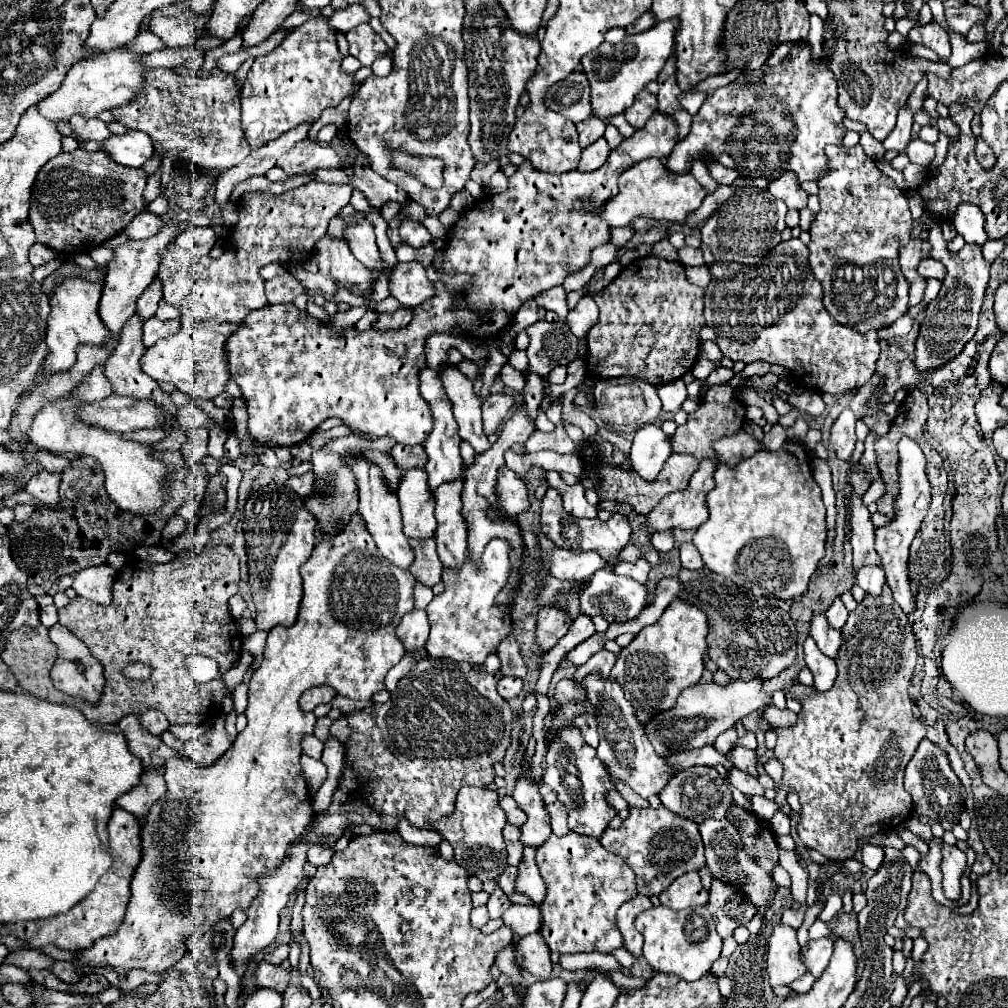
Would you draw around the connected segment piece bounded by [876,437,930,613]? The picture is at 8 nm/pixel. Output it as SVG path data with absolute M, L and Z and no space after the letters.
M904 437L898 443L900 449L900 495L896 499L896 515L890 521L888 527L878 527L876 529L876 551L882 559L882 569L886 573L886 581L894 593L894 601L904 609L904 613L912 613L916 609L916 599L914 591L910 587L910 577L908 577L908 549L910 543L922 523L922 519L928 513L930 505L930 483L926 479L926 459L922 449L912 441L910 437Z

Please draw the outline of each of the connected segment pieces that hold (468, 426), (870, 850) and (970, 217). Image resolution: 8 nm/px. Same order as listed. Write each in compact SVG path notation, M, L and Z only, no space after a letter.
M444 367L440 371L440 379L444 383L448 399L454 405L454 417L460 427L460 437L468 441L476 453L484 453L486 449L490 449L490 441L482 433L482 401L474 393L472 383L454 367Z
M866 843L866 845L862 847L862 863L864 863L868 869L876 871L876 869L880 867L882 859L884 859L884 849L882 849L882 847L876 847L876 845L872 845L872 843Z
M960 205L954 219L952 219L958 235L964 237L966 243L980 245L980 233L984 231L984 215L974 205Z

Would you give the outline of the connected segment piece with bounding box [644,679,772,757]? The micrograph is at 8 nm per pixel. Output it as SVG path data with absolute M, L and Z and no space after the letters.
M750 679L750 681L734 681L726 687L708 683L708 685L694 685L680 693L678 703L674 709L660 713L654 717L644 729L654 745L656 753L660 757L666 757L674 751L688 751L702 745L712 745L714 739L730 729L738 719L744 719L746 715L772 705L772 697L762 691L762 679Z

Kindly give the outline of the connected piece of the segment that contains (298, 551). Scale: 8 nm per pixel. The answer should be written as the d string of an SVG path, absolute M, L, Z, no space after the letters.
M260 495L258 499L246 501L244 513L242 527L246 535L252 601L256 605L256 631L270 631L278 625L290 627L298 617L298 605L302 601L300 565L310 559L310 551L318 543L316 519L306 511L304 499L298 495L288 499Z

